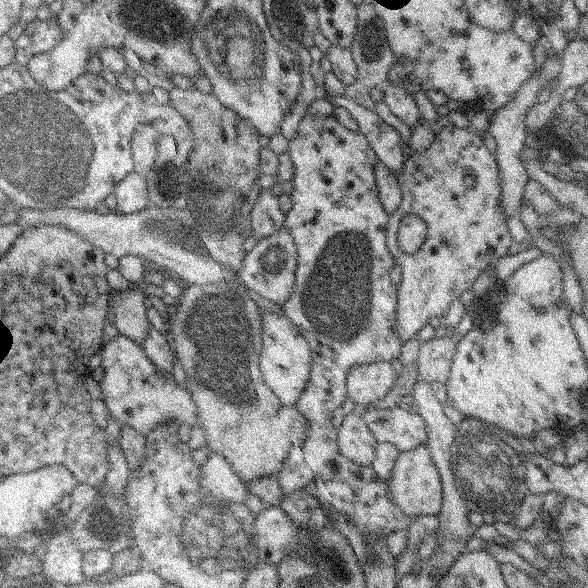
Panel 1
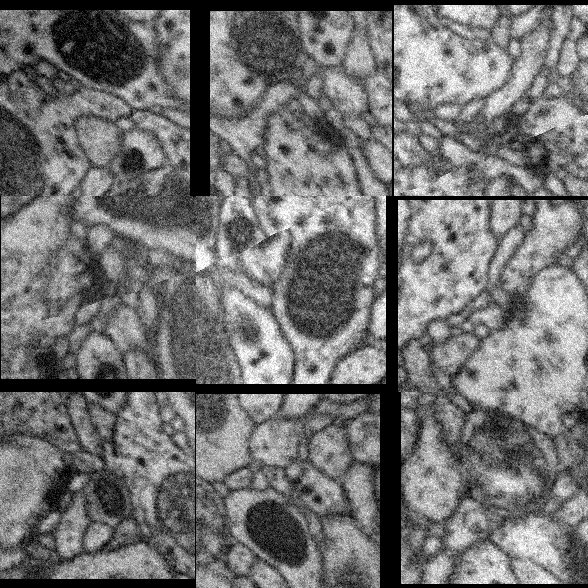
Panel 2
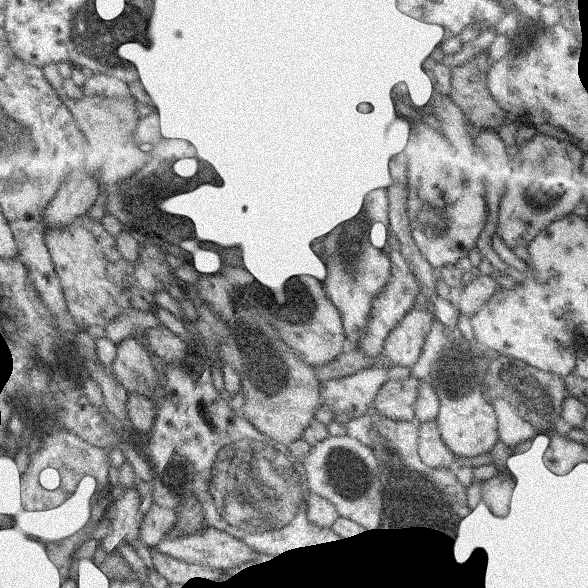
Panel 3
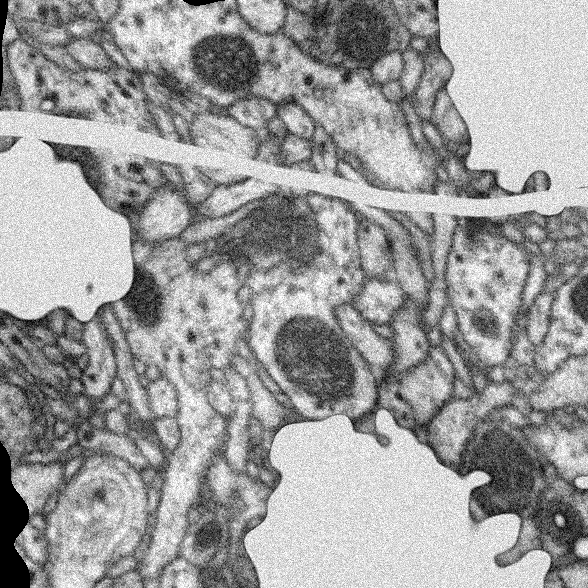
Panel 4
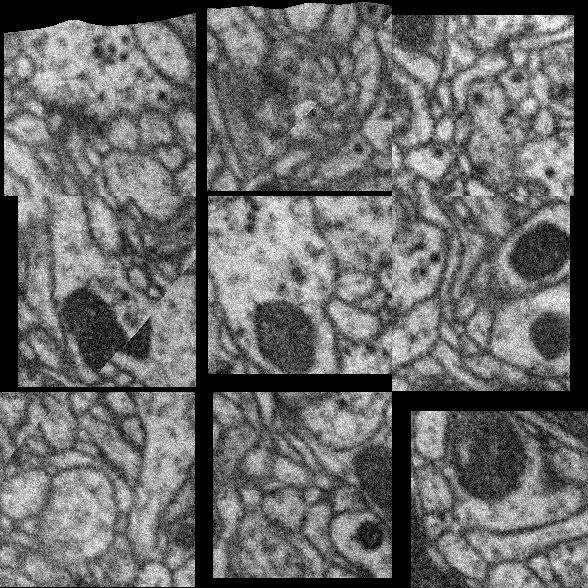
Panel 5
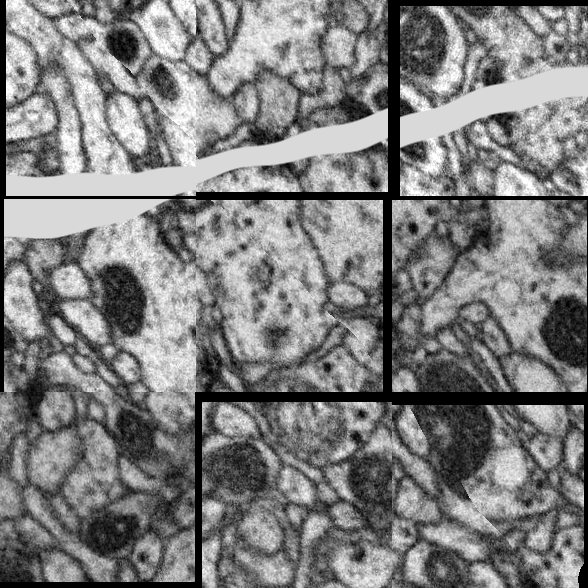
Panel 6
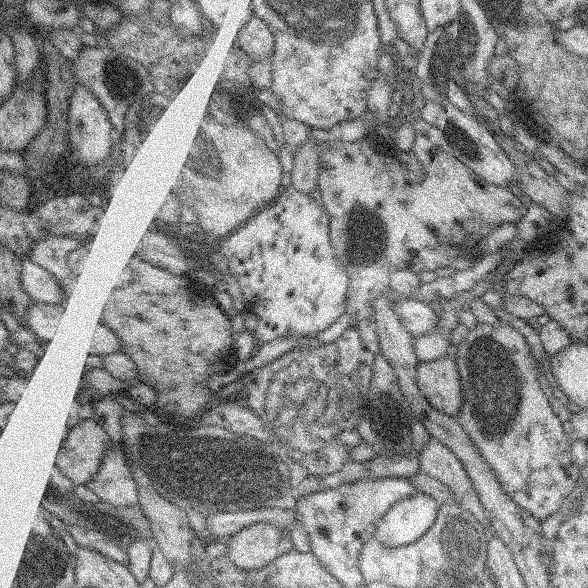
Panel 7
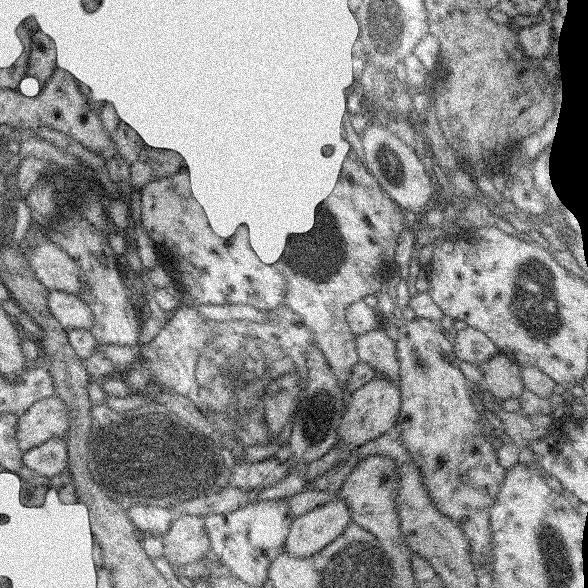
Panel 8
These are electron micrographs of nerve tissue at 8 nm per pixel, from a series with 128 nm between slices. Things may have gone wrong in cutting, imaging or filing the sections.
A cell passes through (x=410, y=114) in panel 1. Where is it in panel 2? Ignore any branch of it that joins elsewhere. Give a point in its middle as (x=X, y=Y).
(x=385, y=103)

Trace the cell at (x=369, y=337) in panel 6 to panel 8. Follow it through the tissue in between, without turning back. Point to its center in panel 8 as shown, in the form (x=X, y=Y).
(x=375, y=347)

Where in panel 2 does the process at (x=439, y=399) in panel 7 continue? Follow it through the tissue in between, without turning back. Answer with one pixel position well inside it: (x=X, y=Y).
(x=365, y=368)

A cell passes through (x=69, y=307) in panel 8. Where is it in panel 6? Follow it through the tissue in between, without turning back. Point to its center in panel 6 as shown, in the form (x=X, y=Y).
(x=81, y=314)

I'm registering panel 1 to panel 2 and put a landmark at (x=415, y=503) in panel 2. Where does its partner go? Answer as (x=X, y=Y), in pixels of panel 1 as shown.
(x=413, y=493)

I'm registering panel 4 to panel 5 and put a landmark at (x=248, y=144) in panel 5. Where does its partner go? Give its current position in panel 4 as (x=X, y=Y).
(x=333, y=100)

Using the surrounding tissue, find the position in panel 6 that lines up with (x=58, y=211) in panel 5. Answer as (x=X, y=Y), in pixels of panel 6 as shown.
(x=84, y=127)

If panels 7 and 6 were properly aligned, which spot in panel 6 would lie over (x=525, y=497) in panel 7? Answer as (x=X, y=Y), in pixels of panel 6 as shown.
(x=499, y=517)

